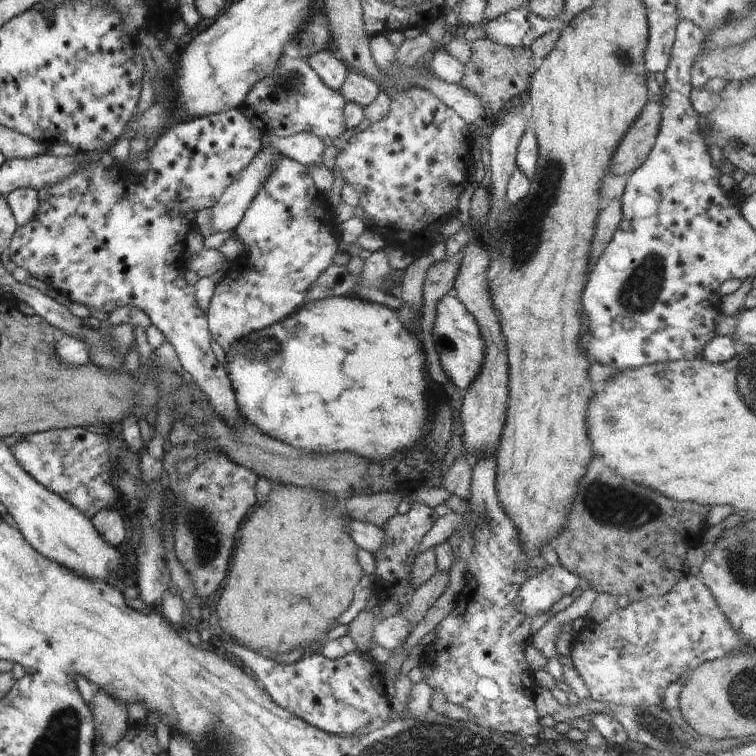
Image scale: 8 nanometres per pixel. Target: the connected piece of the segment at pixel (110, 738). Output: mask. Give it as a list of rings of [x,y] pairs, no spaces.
[[[95,690],[91,707],[96,727],[95,740],[104,742],[108,748],[116,746],[130,726],[128,705],[118,702],[116,698],[102,691]]]

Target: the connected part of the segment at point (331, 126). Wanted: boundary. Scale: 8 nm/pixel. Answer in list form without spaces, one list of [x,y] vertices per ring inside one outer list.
[[[284,55],[280,56],[276,68],[267,77],[251,87],[248,98],[239,109],[262,132],[270,132],[280,138],[312,133],[320,138],[326,136],[340,141],[347,135],[345,104],[339,91],[330,90],[306,60]]]

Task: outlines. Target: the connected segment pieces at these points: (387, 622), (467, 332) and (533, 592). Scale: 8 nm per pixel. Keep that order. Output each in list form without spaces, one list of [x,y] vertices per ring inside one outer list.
[[[396,611],[394,615],[388,617],[374,626],[373,639],[388,650],[394,650],[404,644],[408,638],[413,625],[408,622],[404,615]]]
[[[447,293],[438,302],[432,334],[444,372],[460,390],[467,391],[484,364],[486,345],[480,336],[476,319],[454,293]]]
[[[555,567],[550,570],[544,570],[540,572],[538,576],[532,576],[528,580],[524,581],[524,584],[520,587],[518,592],[518,598],[516,598],[516,604],[518,604],[518,610],[530,618],[536,618],[538,614],[544,614],[550,611],[550,608],[564,596],[573,591],[578,592],[579,578],[574,574],[570,574],[564,568]]]

